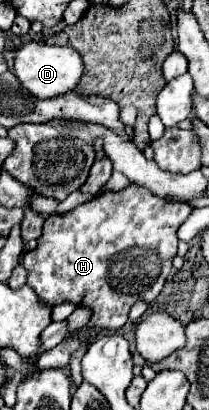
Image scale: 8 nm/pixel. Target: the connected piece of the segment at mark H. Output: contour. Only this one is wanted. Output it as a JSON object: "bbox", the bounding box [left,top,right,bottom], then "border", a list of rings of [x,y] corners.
{"bbox":[23,185,191,329],"border":[[[129,185],[117,193],[101,193],[95,199],[75,207],[65,215],[49,215],[43,225],[43,235],[35,251],[25,253],[23,267],[27,269],[27,285],[37,297],[49,305],[73,303],[89,307],[93,317],[87,327],[119,329],[127,323],[127,313],[133,303],[151,303],[163,289],[171,261],[177,253],[177,229],[191,215],[189,203],[167,203],[139,185]]]}

